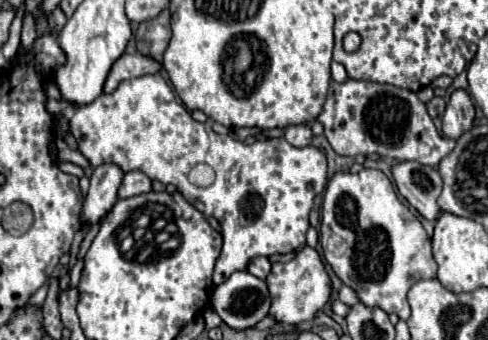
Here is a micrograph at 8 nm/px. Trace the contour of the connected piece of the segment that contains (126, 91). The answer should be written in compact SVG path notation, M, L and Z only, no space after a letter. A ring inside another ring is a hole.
M159 73L127 79L113 93L103 93L93 103L77 107L75 115L69 119L69 131L77 139L77 149L83 153L83 157L93 169L103 163L113 163L121 167L123 173L129 173L133 169L143 171L145 175L161 181L163 185L175 185L177 191L193 207L197 207L203 215L213 215L221 223L223 249L215 263L215 285L223 283L223 279L227 279L235 271L247 271L251 259L255 257L289 253L305 245L313 199L327 185L327 159L317 147L309 145L297 149L285 139L267 139L255 141L253 145L245 145L237 139L231 139L229 135L217 135L211 129L211 123L197 123L191 113L181 103L177 103L173 89ZM197 163L207 163L215 169L217 177L211 187L203 189L187 181L189 169Z

